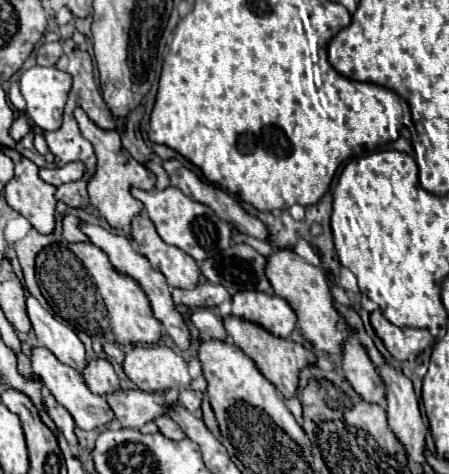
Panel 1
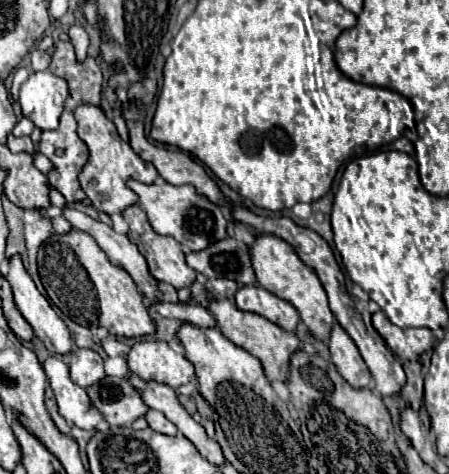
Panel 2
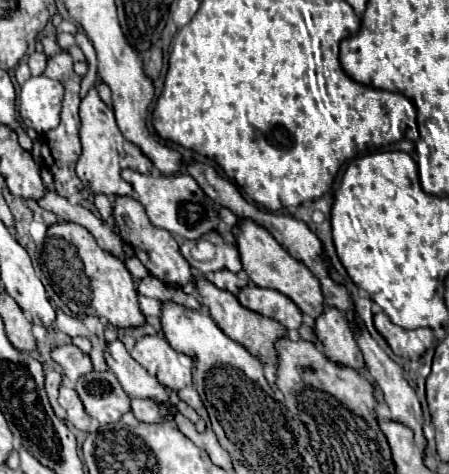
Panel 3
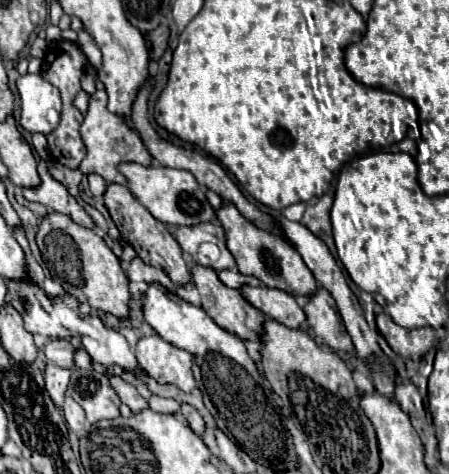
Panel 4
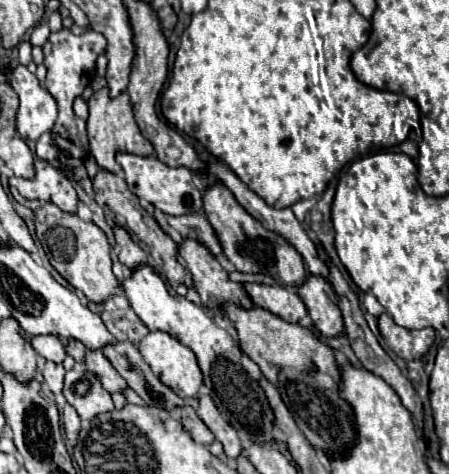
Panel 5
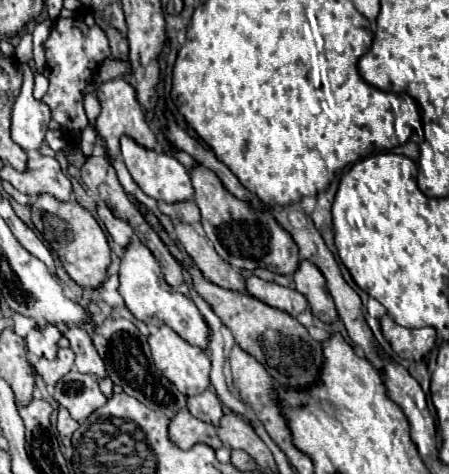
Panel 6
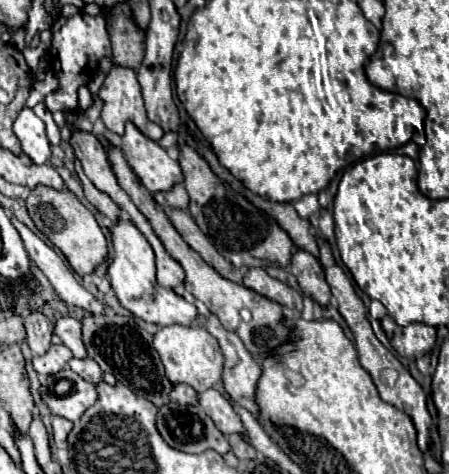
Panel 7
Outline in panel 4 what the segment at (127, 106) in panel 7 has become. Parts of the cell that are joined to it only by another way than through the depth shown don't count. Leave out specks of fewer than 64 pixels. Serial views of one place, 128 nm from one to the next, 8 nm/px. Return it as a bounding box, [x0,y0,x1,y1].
[80,90,152,184]

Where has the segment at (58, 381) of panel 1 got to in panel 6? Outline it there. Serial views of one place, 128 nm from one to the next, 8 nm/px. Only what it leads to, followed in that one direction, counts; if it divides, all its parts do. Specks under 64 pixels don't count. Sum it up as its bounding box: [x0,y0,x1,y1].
[56,406,78,446]

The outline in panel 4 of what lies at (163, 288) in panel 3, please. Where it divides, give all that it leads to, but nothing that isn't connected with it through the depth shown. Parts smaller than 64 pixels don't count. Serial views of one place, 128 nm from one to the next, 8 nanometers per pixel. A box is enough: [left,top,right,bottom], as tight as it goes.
[128,256,176,294]

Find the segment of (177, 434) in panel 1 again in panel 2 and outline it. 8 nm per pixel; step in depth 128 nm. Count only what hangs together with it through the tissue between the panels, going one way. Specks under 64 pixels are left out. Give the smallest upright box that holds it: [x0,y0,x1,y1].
[146,410,178,436]

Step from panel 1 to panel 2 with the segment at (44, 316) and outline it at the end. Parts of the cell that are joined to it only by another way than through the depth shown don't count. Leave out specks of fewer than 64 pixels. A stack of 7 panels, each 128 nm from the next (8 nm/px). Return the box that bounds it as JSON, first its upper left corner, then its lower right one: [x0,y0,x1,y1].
[6,256,74,356]

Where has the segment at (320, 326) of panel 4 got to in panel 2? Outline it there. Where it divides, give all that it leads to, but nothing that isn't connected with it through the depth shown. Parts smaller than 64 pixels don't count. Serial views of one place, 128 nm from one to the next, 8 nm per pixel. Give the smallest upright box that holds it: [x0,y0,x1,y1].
[328,324,370,388]

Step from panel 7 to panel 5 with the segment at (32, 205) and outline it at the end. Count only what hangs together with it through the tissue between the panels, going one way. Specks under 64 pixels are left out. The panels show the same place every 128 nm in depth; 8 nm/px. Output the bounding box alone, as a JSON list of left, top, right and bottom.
[36,204,122,304]

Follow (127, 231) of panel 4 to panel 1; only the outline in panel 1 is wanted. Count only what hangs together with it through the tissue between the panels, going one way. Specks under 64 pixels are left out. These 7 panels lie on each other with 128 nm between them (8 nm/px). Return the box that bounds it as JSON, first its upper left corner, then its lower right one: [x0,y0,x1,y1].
[140,214,200,288]

